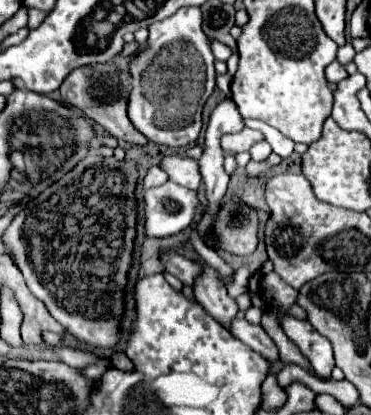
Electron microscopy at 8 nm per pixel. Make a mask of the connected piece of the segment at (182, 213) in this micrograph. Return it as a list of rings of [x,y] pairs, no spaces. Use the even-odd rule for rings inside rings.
[[[167,182],[145,192],[145,230],[147,236],[165,238],[185,230],[201,208],[199,192]]]

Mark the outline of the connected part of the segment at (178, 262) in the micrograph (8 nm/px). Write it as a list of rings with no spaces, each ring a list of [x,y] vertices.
[[[171,252],[171,254],[165,254],[165,270],[171,272],[175,278],[179,278],[183,284],[191,286],[193,288],[193,282],[199,278],[199,274],[203,272],[203,266],[183,254],[177,254],[177,252]]]

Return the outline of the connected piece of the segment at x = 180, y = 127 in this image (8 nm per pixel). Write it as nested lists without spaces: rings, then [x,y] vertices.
[[[199,6],[181,8],[177,14],[163,22],[149,26],[147,48],[141,50],[131,62],[133,92],[129,98],[129,118],[139,132],[143,132],[151,142],[165,144],[171,148],[185,148],[195,142],[201,130],[201,112],[207,98],[215,88],[215,56],[211,52],[211,38],[203,32],[203,14]]]

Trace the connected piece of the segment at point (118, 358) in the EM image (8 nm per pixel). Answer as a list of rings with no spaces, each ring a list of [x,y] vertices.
[[[116,350],[112,354],[112,358],[114,367],[125,372],[133,371],[133,363],[123,352]]]

